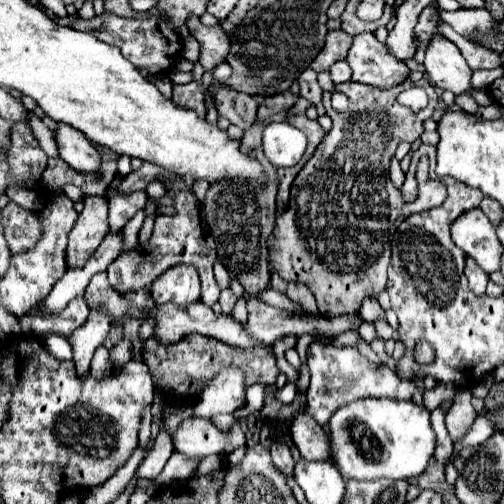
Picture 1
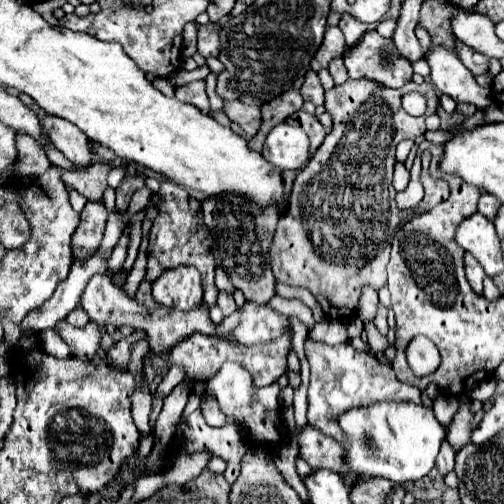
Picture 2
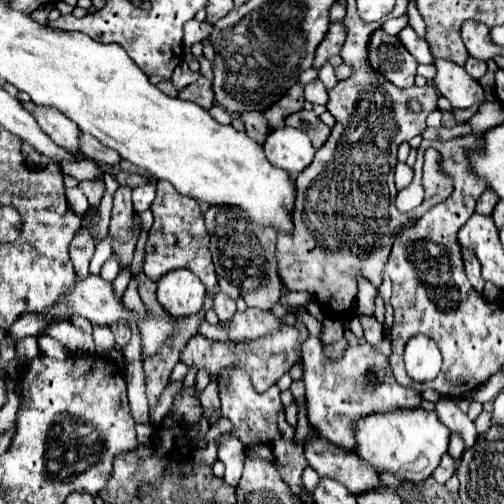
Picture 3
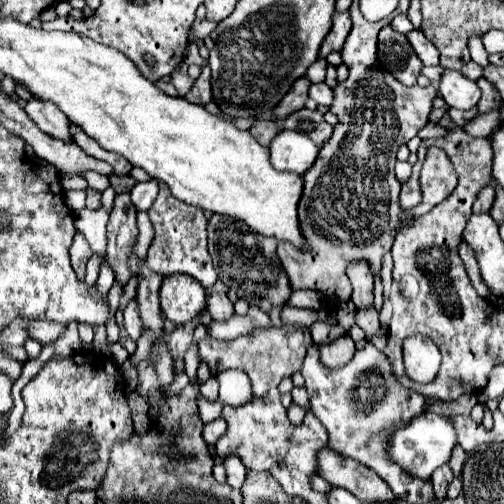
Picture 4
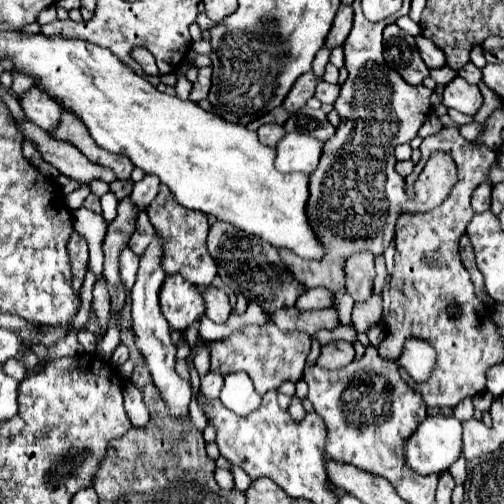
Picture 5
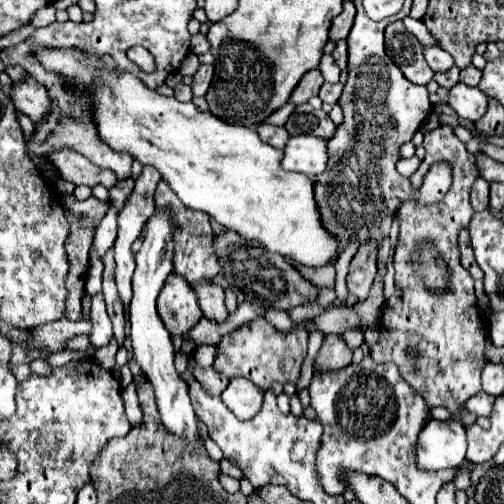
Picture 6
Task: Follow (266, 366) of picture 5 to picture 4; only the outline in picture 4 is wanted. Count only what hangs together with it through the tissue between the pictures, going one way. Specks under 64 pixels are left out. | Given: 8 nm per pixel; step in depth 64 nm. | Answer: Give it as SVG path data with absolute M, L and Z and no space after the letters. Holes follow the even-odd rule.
M270 326L228 342L216 340L216 338L204 338L198 344L198 348L200 348L200 358L208 362L212 374L218 374L220 370L228 370L228 368L240 368L250 376L254 394L264 396L270 388L276 388L282 378L286 376L290 378L294 372L302 368L302 362L306 358L306 350L310 344L312 344L312 336L310 336L310 330L306 328Z

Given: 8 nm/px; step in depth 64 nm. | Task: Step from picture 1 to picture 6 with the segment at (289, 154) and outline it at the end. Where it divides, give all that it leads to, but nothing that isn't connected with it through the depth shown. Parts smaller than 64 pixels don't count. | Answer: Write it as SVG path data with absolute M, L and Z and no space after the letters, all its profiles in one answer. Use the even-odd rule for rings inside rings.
M292 136L288 148L284 148L282 164L286 170L302 172L312 178L318 176L328 164L326 140L316 136Z

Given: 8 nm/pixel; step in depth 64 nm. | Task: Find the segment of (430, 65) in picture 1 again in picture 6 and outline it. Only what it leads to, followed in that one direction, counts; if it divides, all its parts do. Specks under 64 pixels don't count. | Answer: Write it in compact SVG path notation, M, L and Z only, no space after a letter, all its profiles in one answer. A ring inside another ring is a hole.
M456 84L448 92L448 104L458 112L458 116L478 122L488 108L488 96L480 92L480 88L472 88L466 84Z

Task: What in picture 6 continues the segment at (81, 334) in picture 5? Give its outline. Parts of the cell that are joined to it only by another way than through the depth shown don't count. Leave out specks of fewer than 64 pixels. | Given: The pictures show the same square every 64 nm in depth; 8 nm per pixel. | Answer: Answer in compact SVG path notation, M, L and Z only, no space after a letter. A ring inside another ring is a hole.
M74 336L74 338L64 342L64 348L68 348L68 350L88 350L90 340L88 340L88 336Z

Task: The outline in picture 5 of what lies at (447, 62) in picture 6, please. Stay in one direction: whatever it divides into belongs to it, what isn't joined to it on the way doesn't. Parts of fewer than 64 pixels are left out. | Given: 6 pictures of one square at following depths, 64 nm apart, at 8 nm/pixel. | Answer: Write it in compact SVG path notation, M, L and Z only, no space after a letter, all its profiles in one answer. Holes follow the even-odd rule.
M418 36L416 44L418 44L420 56L422 56L422 60L426 62L428 68L442 68L442 66L446 66L446 54L436 44L432 44L428 38Z

